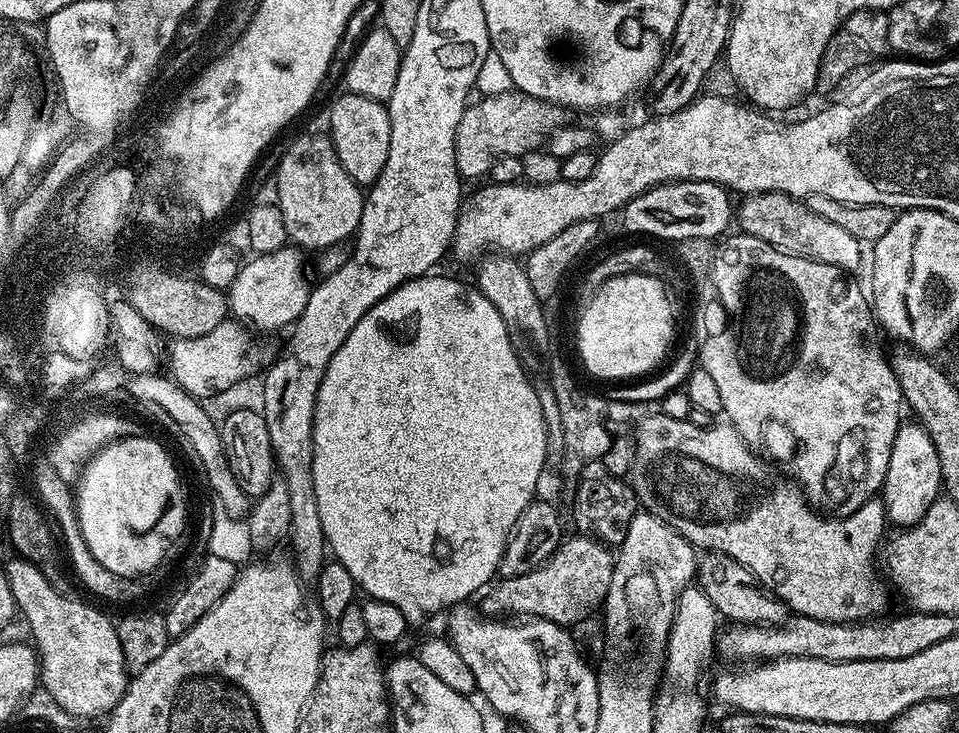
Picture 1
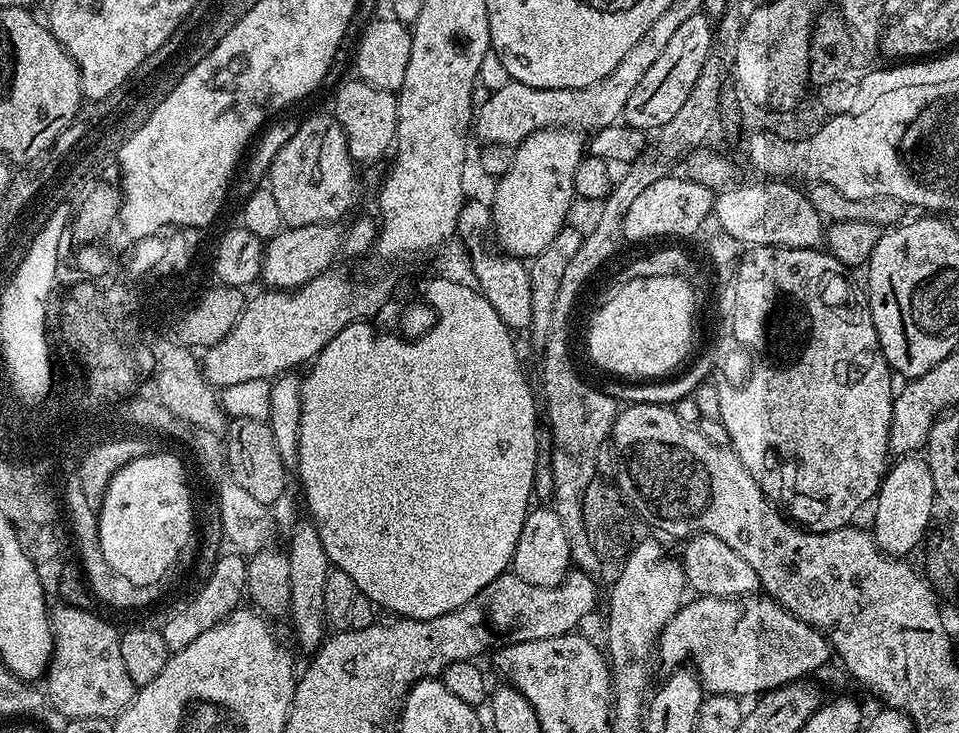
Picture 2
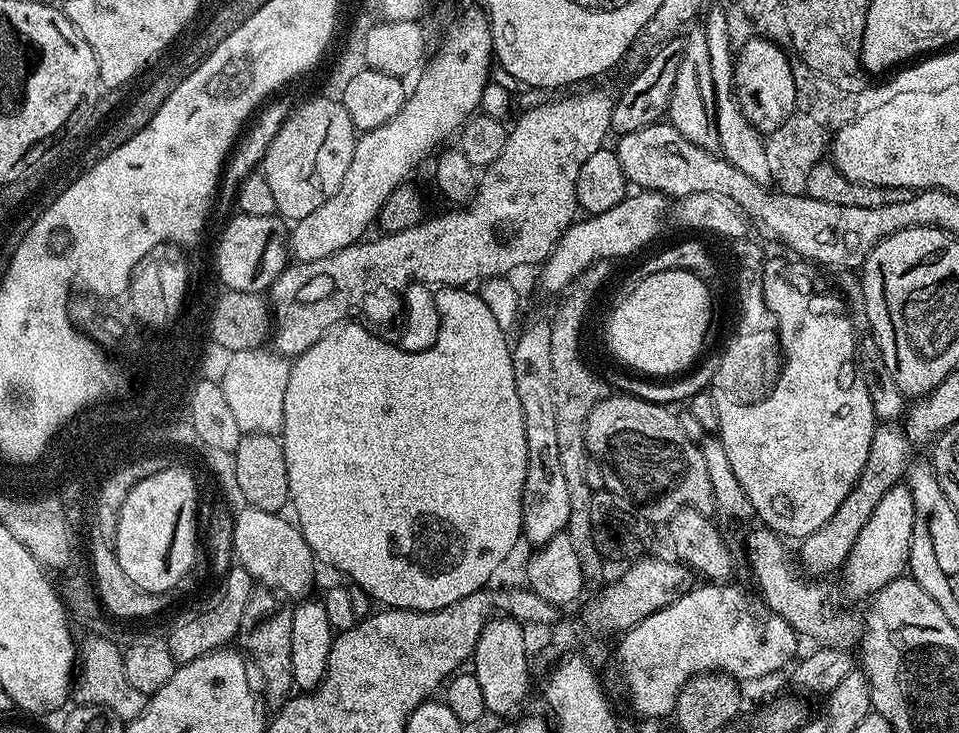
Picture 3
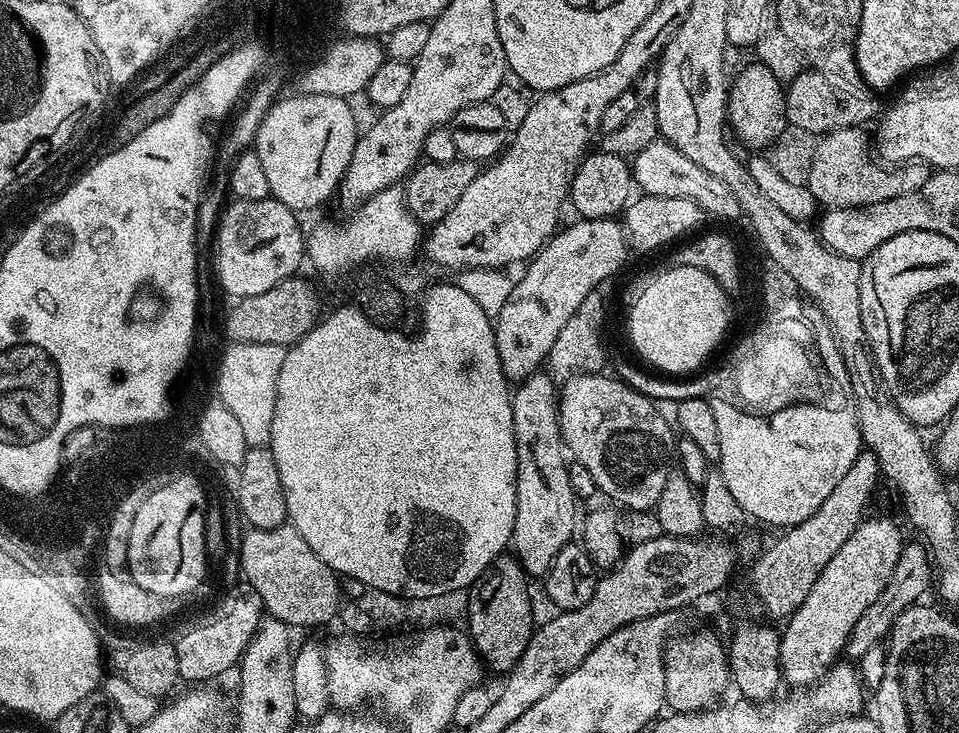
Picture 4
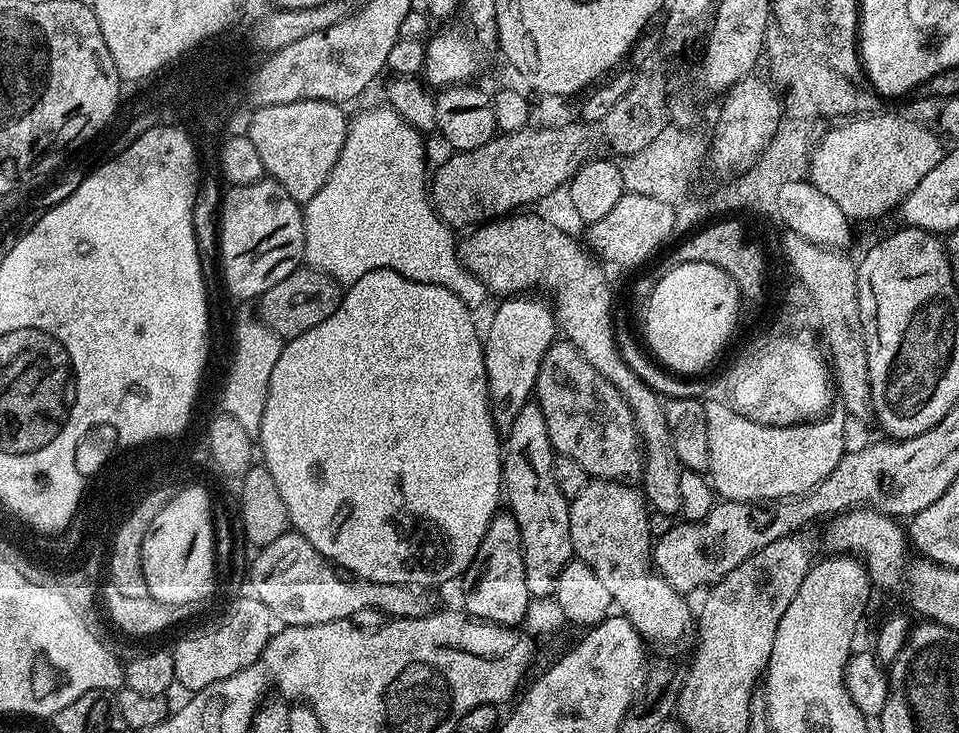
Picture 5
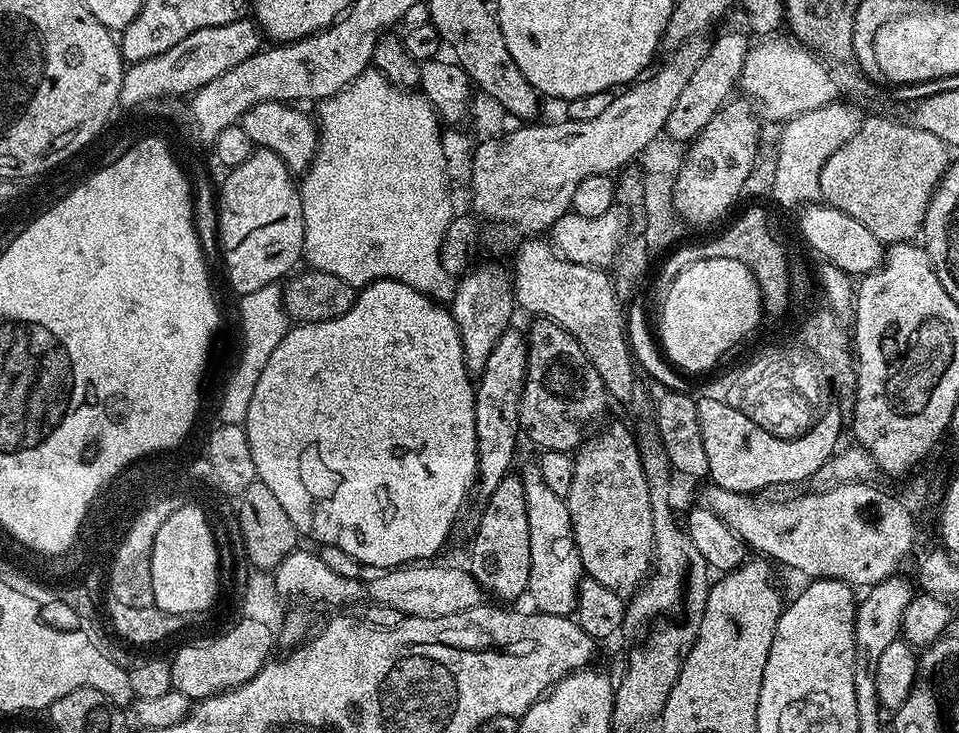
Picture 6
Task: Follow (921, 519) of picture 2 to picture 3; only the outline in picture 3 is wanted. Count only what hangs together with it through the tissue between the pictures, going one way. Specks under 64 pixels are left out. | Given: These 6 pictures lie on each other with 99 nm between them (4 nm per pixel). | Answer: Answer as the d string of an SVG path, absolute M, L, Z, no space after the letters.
M897 486L882 494L882 502L874 506L874 514L862 526L858 542L846 558L842 575L847 590L854 596L871 597L892 580L905 575L908 567L908 547L914 532L914 498L907 486Z

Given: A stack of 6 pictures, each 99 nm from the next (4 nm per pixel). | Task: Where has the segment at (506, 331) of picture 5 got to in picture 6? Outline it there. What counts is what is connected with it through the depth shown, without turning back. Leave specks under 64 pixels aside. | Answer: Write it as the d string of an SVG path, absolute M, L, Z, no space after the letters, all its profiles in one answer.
M509 330L498 338L486 366L478 373L475 385L476 401L474 402L474 434L478 450L476 475L479 483L489 489L498 486L502 478L509 475L512 455L516 452L516 439L521 439L520 399L524 389L524 379L528 369L528 342L523 335Z

